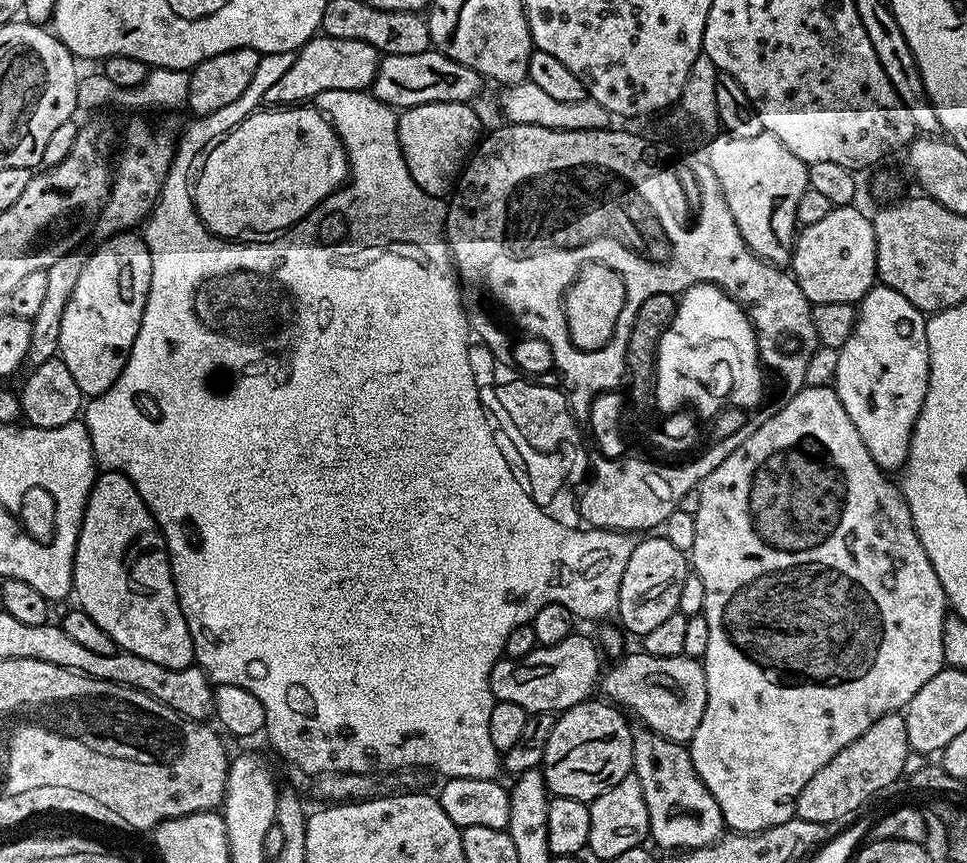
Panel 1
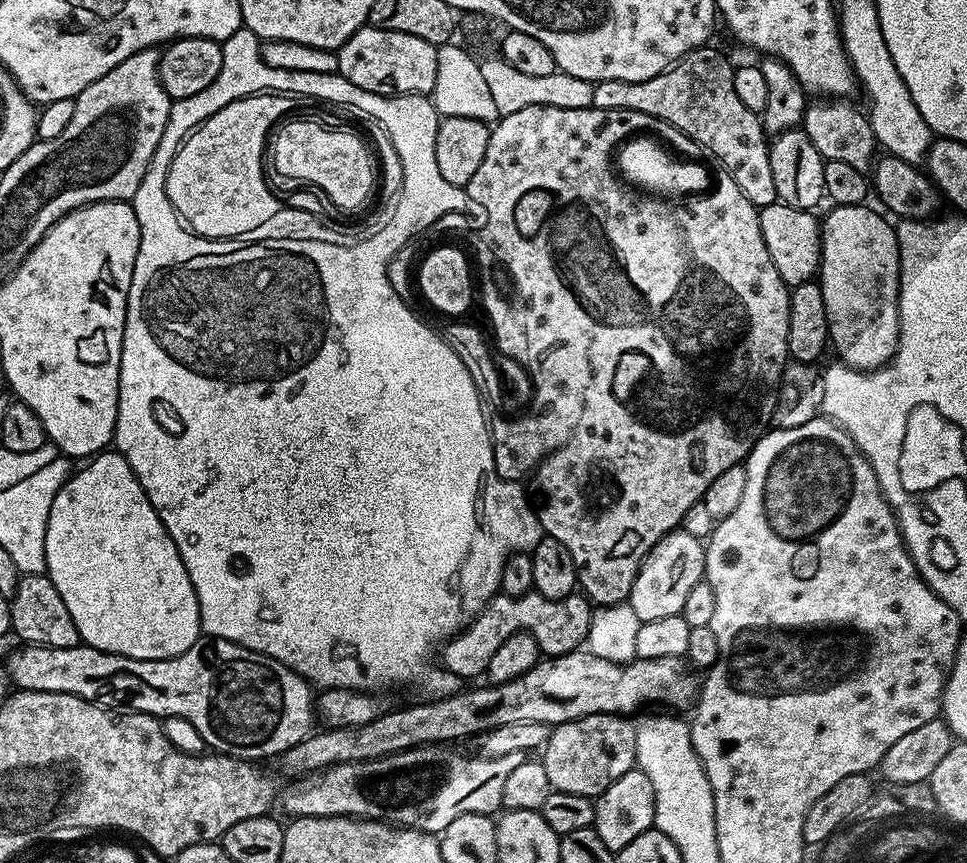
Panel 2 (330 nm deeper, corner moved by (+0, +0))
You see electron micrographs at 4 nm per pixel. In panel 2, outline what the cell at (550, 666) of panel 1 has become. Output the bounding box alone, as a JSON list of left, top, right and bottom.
[443,590,593,678]

